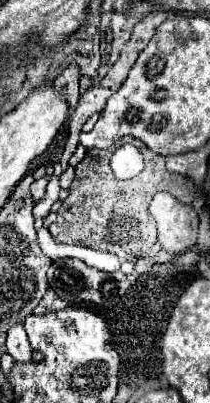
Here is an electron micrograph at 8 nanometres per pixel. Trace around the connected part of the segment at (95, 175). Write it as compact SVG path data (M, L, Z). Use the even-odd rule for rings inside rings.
M123 137L109 149L87 149L83 161L75 167L75 179L69 187L69 195L61 203L57 219L49 227L49 233L57 243L75 243L113 253L119 257L121 265L127 261L135 263L135 259L143 257L145 251L149 251L157 241L155 219L147 209L151 197L157 191L173 193L183 203L193 201L193 193L187 187L187 177L169 173L165 169L165 157L153 153L143 141L135 137ZM125 143L133 143L145 157L143 173L131 181L119 181L109 167L113 151ZM137 253L143 254L137 256Z

